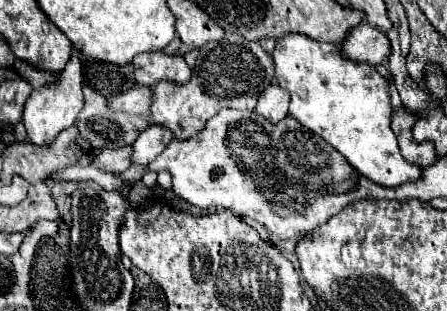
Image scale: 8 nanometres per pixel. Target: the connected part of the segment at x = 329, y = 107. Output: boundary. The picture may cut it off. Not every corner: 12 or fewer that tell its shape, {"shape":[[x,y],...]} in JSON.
{"shape":[[287,34],[273,62],[289,116],[385,188],[399,152],[389,84],[337,46]]}

